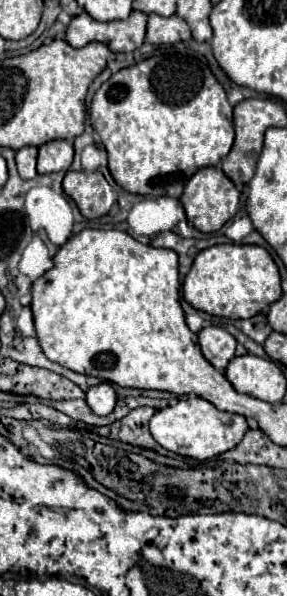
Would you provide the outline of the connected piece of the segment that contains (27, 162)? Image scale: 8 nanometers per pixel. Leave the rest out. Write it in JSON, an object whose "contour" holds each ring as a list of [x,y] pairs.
{"contour":[[[25,146],[21,150],[17,150],[17,170],[21,178],[35,178],[37,170],[35,170],[35,162],[37,162],[37,148],[35,146]]]}

